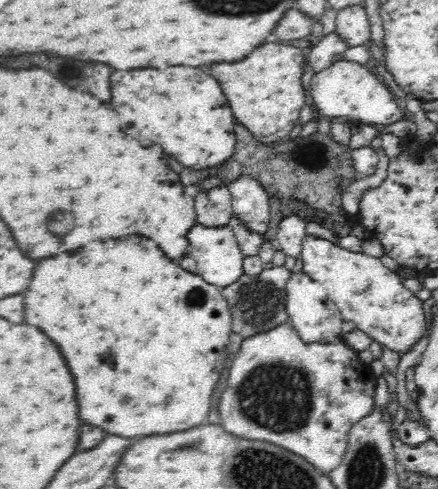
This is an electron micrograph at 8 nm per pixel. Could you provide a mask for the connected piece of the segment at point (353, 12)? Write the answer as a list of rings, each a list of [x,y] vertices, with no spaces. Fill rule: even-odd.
[[[358,3],[342,7],[336,20],[336,31],[346,35],[352,46],[361,45],[370,40],[372,21],[365,5]]]

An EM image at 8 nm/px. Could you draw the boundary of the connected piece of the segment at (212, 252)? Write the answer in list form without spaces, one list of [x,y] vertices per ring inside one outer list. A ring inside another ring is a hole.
[[[196,220],[188,231],[187,240],[189,245],[186,254],[192,256],[197,262],[196,272],[206,281],[222,288],[239,279],[239,276],[243,273],[242,264],[244,262],[242,260],[245,256],[233,230],[228,225],[212,226]]]

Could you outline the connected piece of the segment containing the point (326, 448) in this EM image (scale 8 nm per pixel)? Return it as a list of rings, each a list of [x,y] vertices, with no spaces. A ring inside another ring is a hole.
[[[287,320],[242,342],[220,394],[221,425],[234,436],[284,446],[329,473],[344,458],[350,429],[376,404],[377,378],[350,343],[307,342]]]

